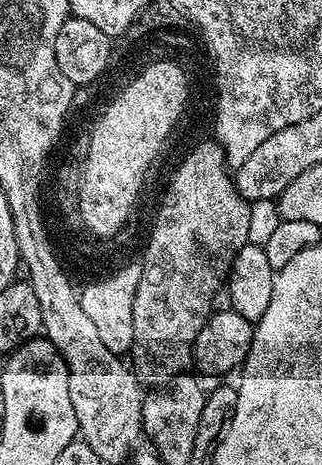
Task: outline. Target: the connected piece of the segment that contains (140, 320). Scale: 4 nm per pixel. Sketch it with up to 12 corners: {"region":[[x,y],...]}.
{"region":[[213,139],[186,161],[132,304],[150,387],[193,366],[196,335],[251,202]]}

